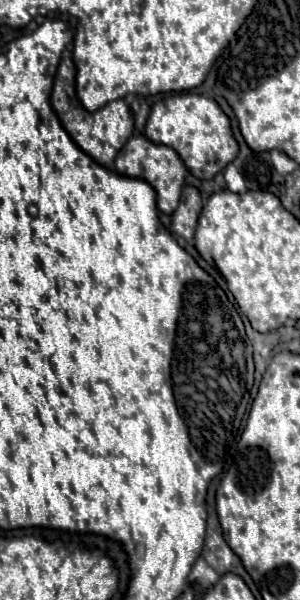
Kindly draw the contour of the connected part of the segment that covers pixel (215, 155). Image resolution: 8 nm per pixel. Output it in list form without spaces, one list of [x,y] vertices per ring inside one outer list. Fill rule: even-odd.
[[[176,93],[158,101],[146,121],[144,137],[156,145],[172,147],[198,179],[212,179],[238,155],[238,145],[232,137],[228,117],[216,101],[196,93]]]

